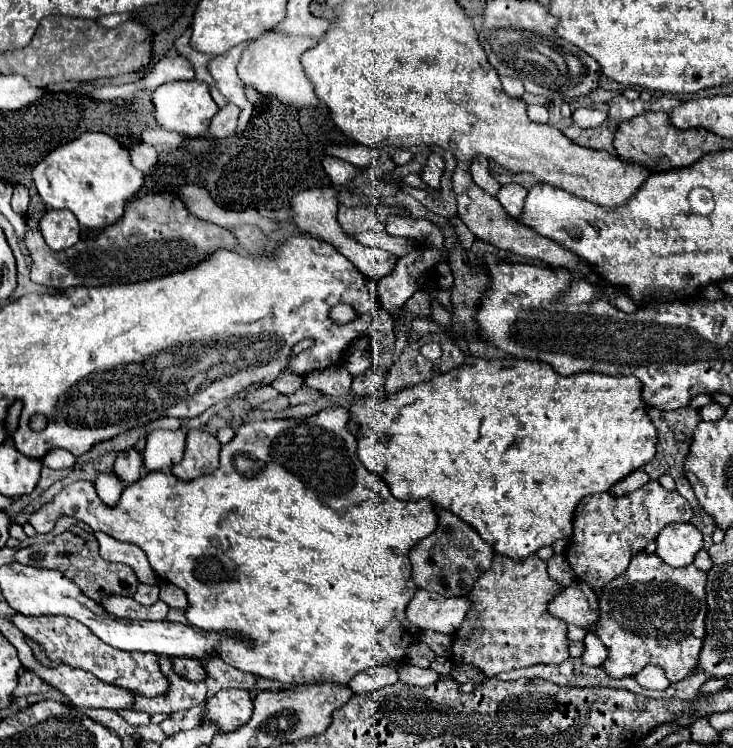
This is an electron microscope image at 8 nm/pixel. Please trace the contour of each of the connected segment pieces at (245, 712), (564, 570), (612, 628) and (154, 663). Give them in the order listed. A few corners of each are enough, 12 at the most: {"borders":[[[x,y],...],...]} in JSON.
{"borders":[[[246,690],[206,700],[202,724],[232,732],[252,716]],[[562,554],[548,560],[550,578],[564,586],[576,580]],[[638,552],[600,592],[604,670],[696,670],[706,572]],[[68,616],[12,618],[48,660],[134,694],[168,690],[158,654],[104,644]]]}

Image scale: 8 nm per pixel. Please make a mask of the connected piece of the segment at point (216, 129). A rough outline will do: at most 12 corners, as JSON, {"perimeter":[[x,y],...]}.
{"perimeter":[[232,102],[216,112],[208,128],[212,138],[236,132],[238,110]]}

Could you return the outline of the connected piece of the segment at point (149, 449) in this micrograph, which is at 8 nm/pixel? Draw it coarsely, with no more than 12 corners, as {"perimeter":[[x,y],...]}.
{"perimeter":[[184,430],[146,438],[146,470],[168,472],[184,456]]}

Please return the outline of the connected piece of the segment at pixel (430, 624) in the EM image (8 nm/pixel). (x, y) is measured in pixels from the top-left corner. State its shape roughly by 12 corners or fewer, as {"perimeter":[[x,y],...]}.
{"perimeter":[[418,590],[408,620],[420,630],[454,634],[472,602]]}

